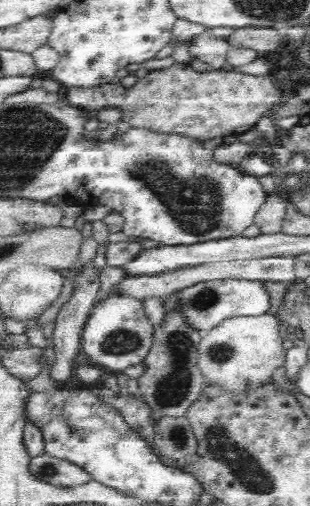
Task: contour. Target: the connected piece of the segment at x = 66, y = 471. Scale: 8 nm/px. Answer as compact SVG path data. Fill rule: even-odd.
M45 454L30 458L26 468L29 476L61 488L76 487L92 479L89 473L79 466Z

